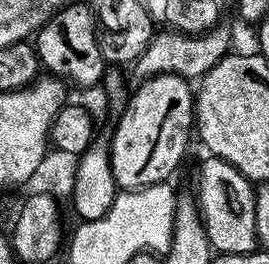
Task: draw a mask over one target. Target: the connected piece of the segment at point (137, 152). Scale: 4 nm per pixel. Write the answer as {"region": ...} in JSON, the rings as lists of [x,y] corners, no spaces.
{"region":[[[159,73],[155,77],[148,77],[136,88],[130,97],[126,111],[121,115],[120,119],[113,126],[111,134],[110,154],[112,173],[115,176],[115,185],[120,190],[126,191],[129,189],[143,189],[146,185],[158,185],[168,180],[167,176],[178,167],[183,161],[183,156],[187,153],[187,144],[190,143],[191,137],[193,141],[193,122],[195,121],[195,97],[193,96],[193,85],[186,77],[178,77],[175,73]]]}

